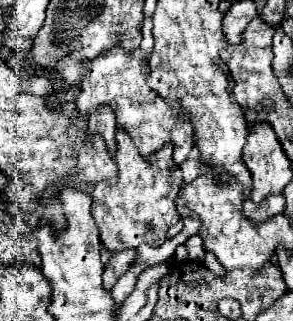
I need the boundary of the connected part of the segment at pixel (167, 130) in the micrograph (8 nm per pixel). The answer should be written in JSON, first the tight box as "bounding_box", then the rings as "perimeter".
{"bounding_box":[76,50,194,166],"perimeter":[[[124,50],[106,52],[86,68],[84,80],[80,84],[82,94],[76,99],[77,108],[81,116],[88,117],[89,111],[98,108],[102,102],[108,104],[116,114],[118,126],[132,136],[136,148],[145,158],[157,152],[164,144],[172,144],[174,162],[180,166],[184,160],[188,160],[190,148],[194,148],[192,126],[188,122],[188,116],[182,118],[180,108],[172,108],[164,102],[164,98],[160,98],[156,92],[152,92],[152,88],[148,88],[148,76],[150,70],[140,50],[130,54],[126,54]]]}

